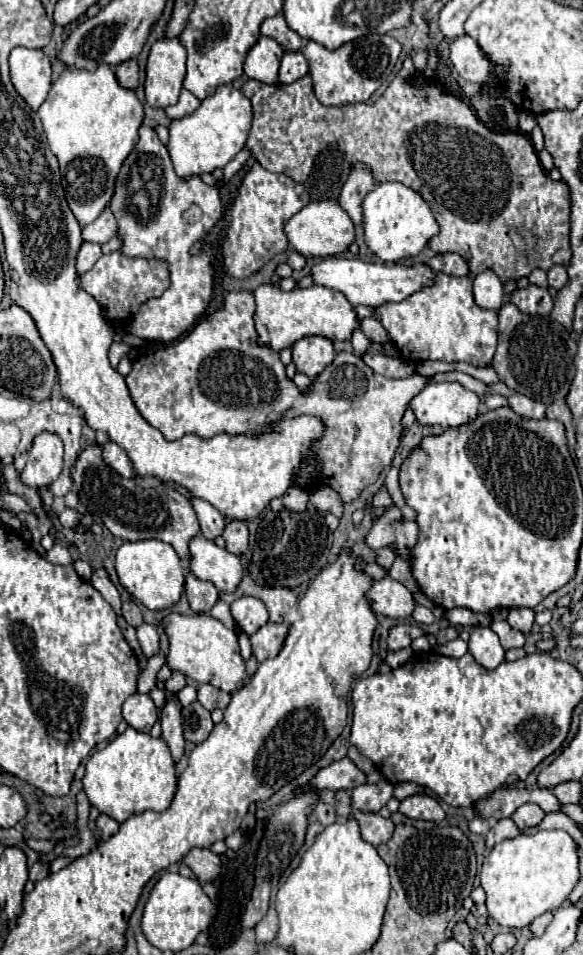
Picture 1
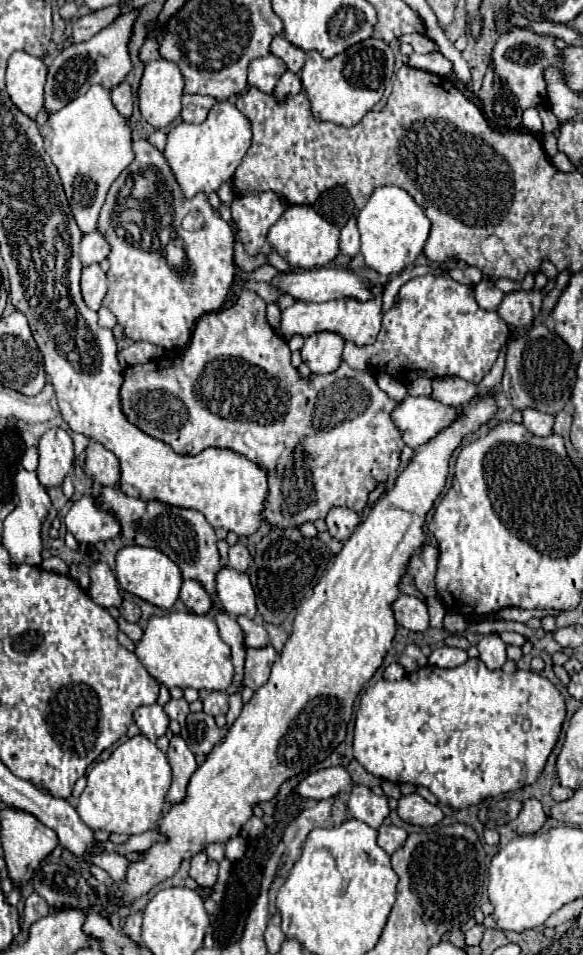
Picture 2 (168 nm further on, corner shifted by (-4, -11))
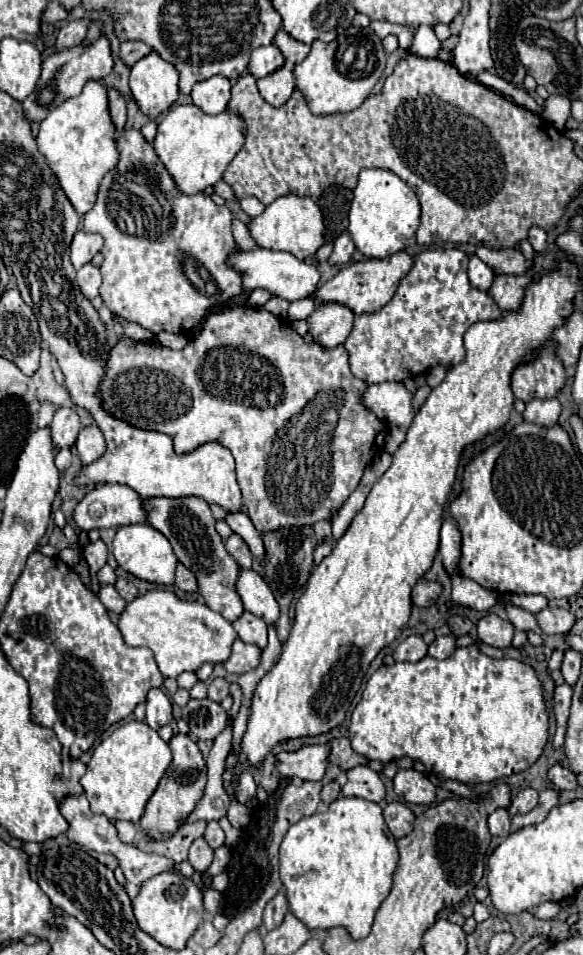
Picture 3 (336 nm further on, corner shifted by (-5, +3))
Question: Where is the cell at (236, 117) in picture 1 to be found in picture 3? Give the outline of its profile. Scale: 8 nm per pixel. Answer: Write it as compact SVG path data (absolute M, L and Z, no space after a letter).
M194 104L172 106L168 114L158 122L158 134L154 138L154 150L164 162L166 170L172 174L176 186L192 196L202 192L206 186L214 186L228 162L242 150L244 146L246 124L240 114L230 112L228 108L216 116L204 114Z

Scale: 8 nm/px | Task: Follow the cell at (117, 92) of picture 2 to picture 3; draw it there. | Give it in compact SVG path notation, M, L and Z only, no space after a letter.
M116 88L108 90L108 104L110 104L110 114L114 120L114 126L118 128L118 132L122 132L124 124L126 124L126 100L120 94L120 90L116 90Z

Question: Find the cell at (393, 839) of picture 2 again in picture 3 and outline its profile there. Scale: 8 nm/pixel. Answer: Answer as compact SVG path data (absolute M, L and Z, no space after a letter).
M392 802L384 808L384 820L392 832L394 838L402 838L406 834L412 832L412 824L414 824L414 814L406 804L400 802Z

